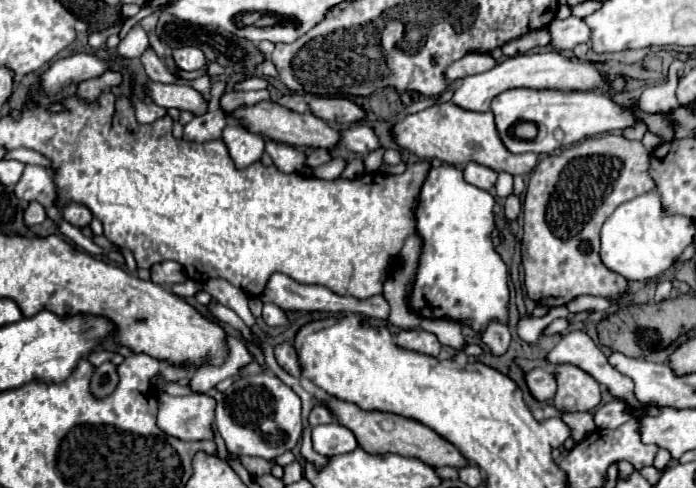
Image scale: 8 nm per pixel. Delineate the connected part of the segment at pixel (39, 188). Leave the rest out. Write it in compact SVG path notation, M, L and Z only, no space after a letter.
M25 166L21 180L15 184L15 196L27 202L39 202L45 206L47 214L53 220L61 218L61 212L55 212L55 182L43 166Z

